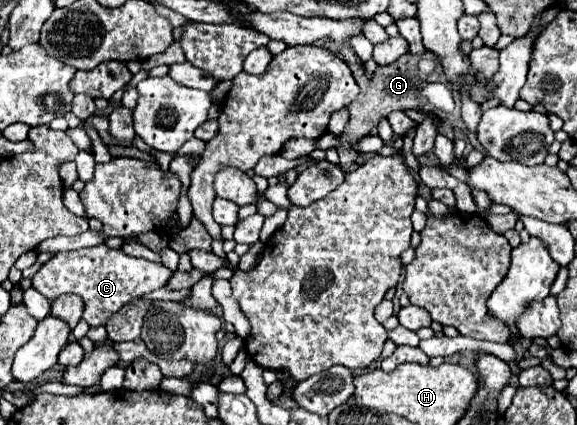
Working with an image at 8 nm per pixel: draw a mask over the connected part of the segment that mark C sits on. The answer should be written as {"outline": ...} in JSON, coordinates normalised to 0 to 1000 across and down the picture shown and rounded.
{"outline":[[[165,576],[137,591],[99,595],[88,614],[75,619],[68,642],[57,652],[57,675],[71,694],[78,694],[85,708],[113,689],[140,694],[147,708],[144,751],[158,769],[168,769],[168,765],[182,765],[185,751],[224,708],[251,689],[262,689],[276,675],[286,675],[296,652],[300,652],[300,638],[279,619],[224,605],[210,586],[192,586],[185,576]]]}

